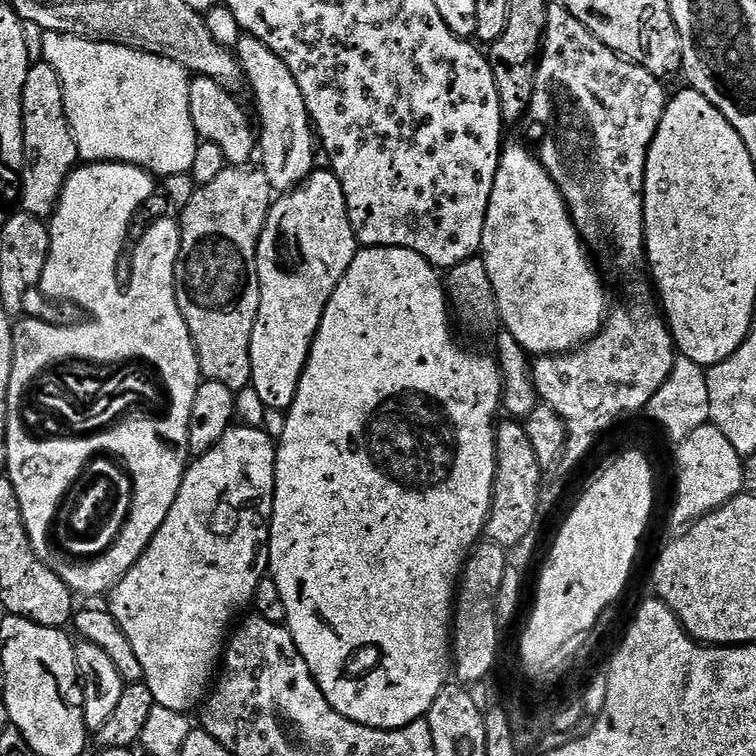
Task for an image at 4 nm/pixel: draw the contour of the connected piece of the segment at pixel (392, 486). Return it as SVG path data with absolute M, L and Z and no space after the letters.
M366 248L357 251L354 262L346 270L342 282L334 290L326 310L322 314L322 322L318 326L318 334L312 343L308 361L304 367L302 378L298 382L298 394L288 409L284 420L284 433L278 436L276 450L276 489L274 490L274 506L272 507L272 524L268 527L268 566L270 577L277 584L280 603L285 606L286 627L294 638L306 666L310 666L310 674L318 682L326 702L338 710L347 720L364 724L368 728L405 728L410 722L423 720L427 717L434 698L446 687L450 680L450 641L454 631L454 601L458 595L458 581L463 573L469 555L478 541L485 535L488 527L488 515L492 505L492 491L496 481L496 426L502 412L503 380L499 377L499 365L491 355L479 356L476 352L467 352L456 345L452 337L453 321L450 319L450 305L446 299L445 285L442 276L426 258L422 258L414 250L405 248Z

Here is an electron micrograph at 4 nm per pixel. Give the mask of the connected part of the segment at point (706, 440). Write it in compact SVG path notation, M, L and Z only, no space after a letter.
M709 422L698 426L694 434L679 441L677 448L680 449L676 452L676 505L672 508L674 523L687 526L694 520L701 520L706 513L713 512L715 508L720 508L745 491L744 460L738 454L738 450L734 450L730 442L726 442L726 434L722 434L722 430L718 430L715 424Z

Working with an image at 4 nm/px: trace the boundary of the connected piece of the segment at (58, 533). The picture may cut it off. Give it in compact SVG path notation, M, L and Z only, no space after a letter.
M88 162L76 167L68 175L56 211L50 217L52 234L50 254L46 270L42 270L39 291L45 292L52 300L65 300L68 304L77 304L82 311L92 315L93 324L76 324L73 328L63 328L60 324L47 324L44 320L24 318L12 330L12 373L8 387L8 425L6 426L8 451L6 475L18 494L24 525L38 558L50 570L54 570L54 574L58 574L62 582L66 582L66 586L73 594L80 595L81 592L84 596L100 596L103 592L104 595L111 593L114 585L130 570L130 566L138 562L138 558L144 553L146 546L162 526L162 522L166 522L166 514L170 514L170 506L174 506L174 498L178 498L184 472L190 463L188 451L190 409L194 407L194 394L198 394L202 377L198 354L194 350L190 330L182 318L182 310L178 310L176 297L176 263L180 253L179 223L172 219L160 220L157 224L150 225L132 252L132 277L128 280L128 289L123 292L119 282L116 281L116 267L119 266L120 255L124 252L124 239L128 236L128 227L131 226L136 211L151 198L152 191L156 188L155 183L157 184L157 181L152 173L144 171L136 164Z

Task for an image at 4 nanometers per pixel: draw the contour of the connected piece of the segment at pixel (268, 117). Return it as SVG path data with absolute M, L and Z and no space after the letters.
M241 35L234 55L240 61L250 92L252 88L256 112L264 127L258 132L259 167L266 174L273 190L280 194L291 192L314 171L315 164L312 163L316 160L316 152L318 156L318 148L314 143L314 125L308 117L302 90L298 90L298 82L294 82L294 74L290 74L286 62L282 62L282 58L278 58L270 46L258 42L253 36Z

